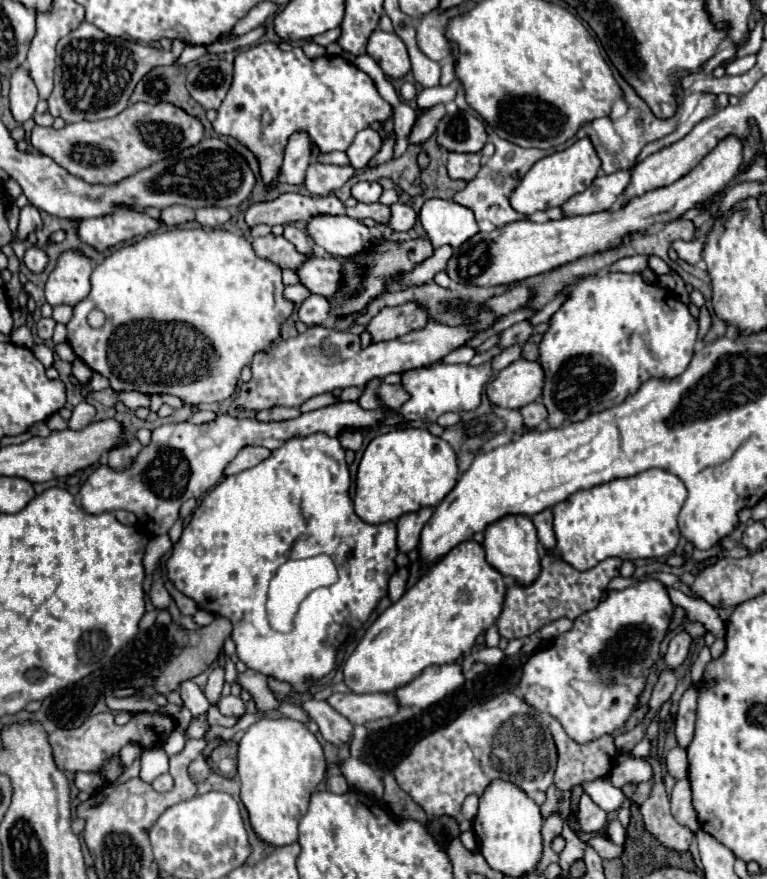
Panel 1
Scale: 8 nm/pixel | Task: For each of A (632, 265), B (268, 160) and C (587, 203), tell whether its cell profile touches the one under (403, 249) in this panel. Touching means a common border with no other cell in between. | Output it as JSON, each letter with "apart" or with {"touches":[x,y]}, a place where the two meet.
{"A":"apart","B":"apart","C":"apart"}

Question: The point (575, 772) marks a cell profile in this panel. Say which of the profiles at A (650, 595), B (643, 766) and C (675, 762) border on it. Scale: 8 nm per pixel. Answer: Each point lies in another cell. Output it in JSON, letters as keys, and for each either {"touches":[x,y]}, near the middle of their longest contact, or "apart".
{"A":{"touches":[583,743]},"B":{"touches":[614,764]},"C":"apart"}

